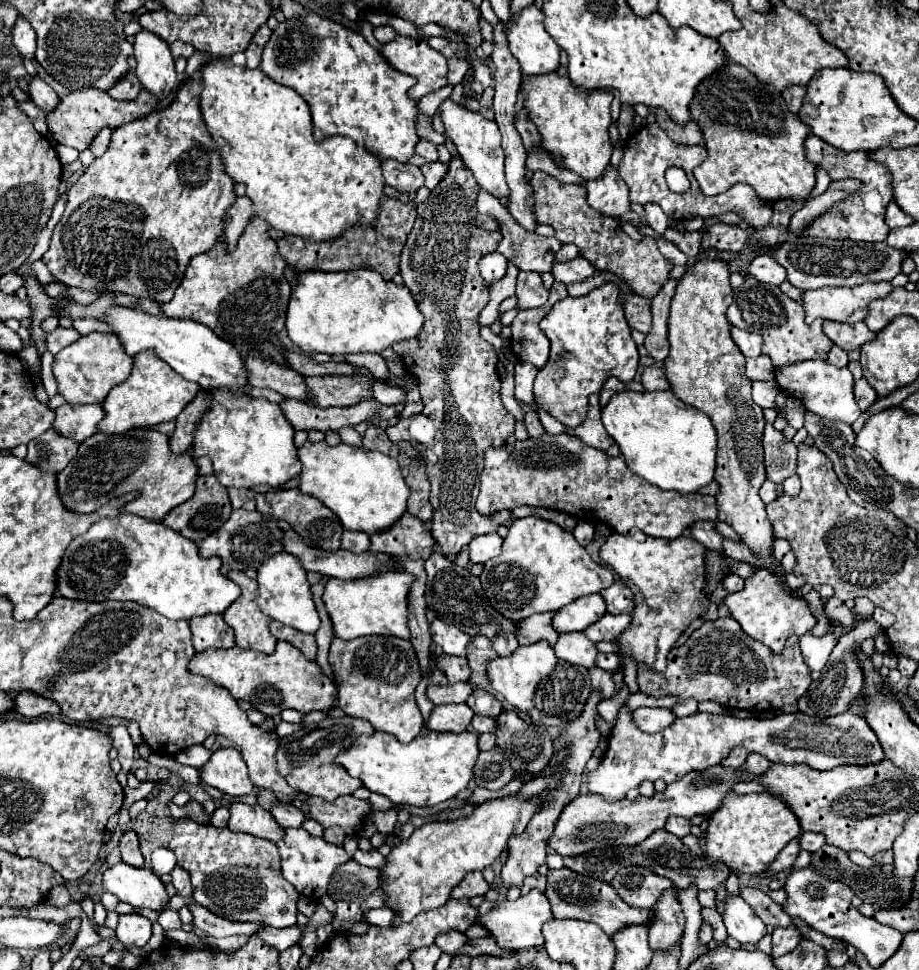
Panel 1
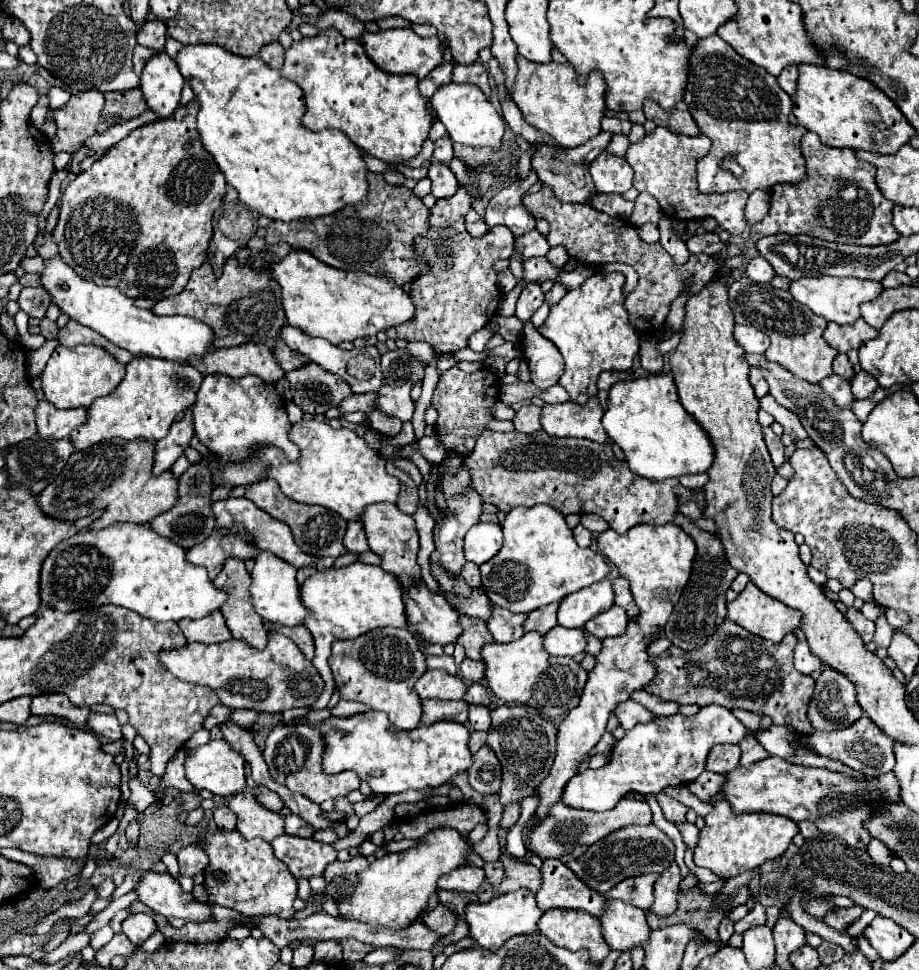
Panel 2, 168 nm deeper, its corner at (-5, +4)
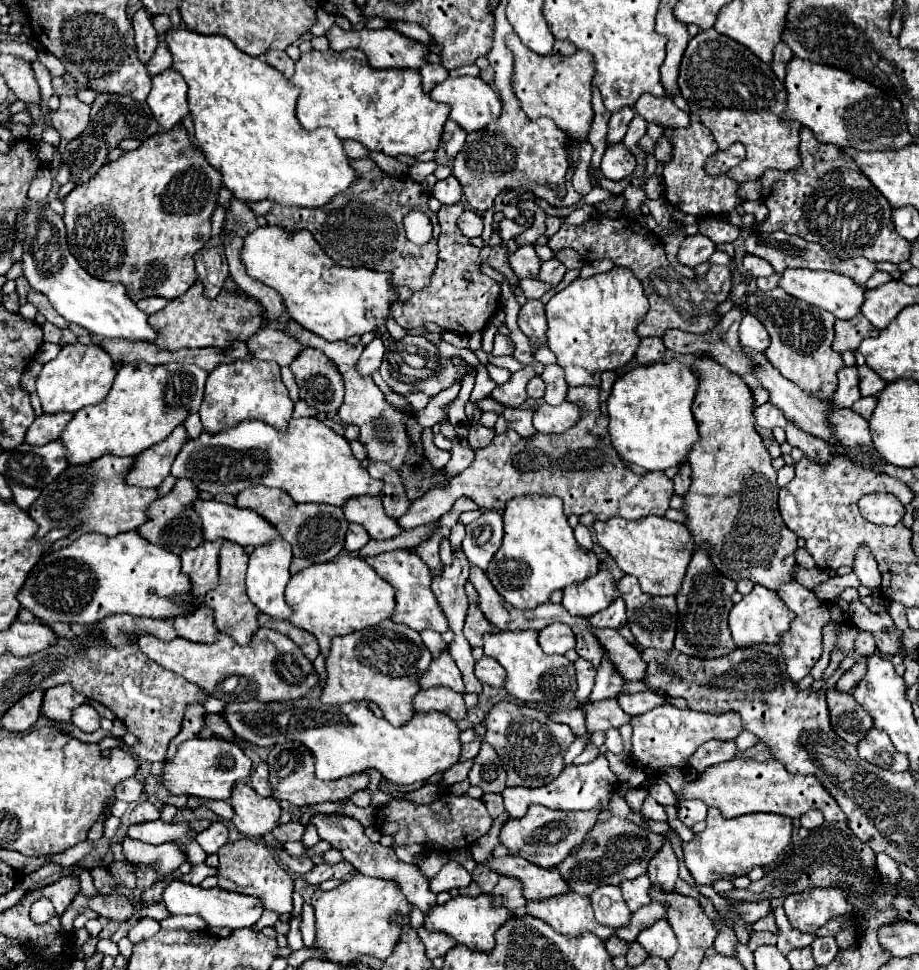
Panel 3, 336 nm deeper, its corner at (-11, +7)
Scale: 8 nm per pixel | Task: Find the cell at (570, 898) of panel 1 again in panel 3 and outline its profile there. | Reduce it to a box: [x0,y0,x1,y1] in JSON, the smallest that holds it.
[486,856,570,902]

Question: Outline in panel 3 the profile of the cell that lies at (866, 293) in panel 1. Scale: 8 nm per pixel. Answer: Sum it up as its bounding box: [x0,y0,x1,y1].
[778,268,868,320]

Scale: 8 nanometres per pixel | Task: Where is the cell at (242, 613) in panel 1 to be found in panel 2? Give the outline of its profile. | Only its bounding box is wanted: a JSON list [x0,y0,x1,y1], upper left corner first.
[214,559,266,649]

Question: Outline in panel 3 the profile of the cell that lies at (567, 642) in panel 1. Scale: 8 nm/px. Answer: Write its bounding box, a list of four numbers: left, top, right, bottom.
[538,624,576,654]

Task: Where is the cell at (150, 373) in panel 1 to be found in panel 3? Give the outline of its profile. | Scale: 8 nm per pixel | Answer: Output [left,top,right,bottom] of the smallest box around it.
[60,364,208,462]

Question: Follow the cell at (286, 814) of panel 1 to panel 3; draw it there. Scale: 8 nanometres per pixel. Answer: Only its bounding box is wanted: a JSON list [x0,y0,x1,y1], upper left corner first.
[250,762,274,796]

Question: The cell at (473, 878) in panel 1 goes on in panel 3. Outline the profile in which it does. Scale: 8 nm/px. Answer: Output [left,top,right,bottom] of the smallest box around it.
[430,860,472,894]

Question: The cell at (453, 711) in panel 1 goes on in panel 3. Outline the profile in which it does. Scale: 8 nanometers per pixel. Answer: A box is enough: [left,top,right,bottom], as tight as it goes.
[414,686,466,720]

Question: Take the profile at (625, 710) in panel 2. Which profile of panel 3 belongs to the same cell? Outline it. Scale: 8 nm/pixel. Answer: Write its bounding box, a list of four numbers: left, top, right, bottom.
[584,698,632,734]

